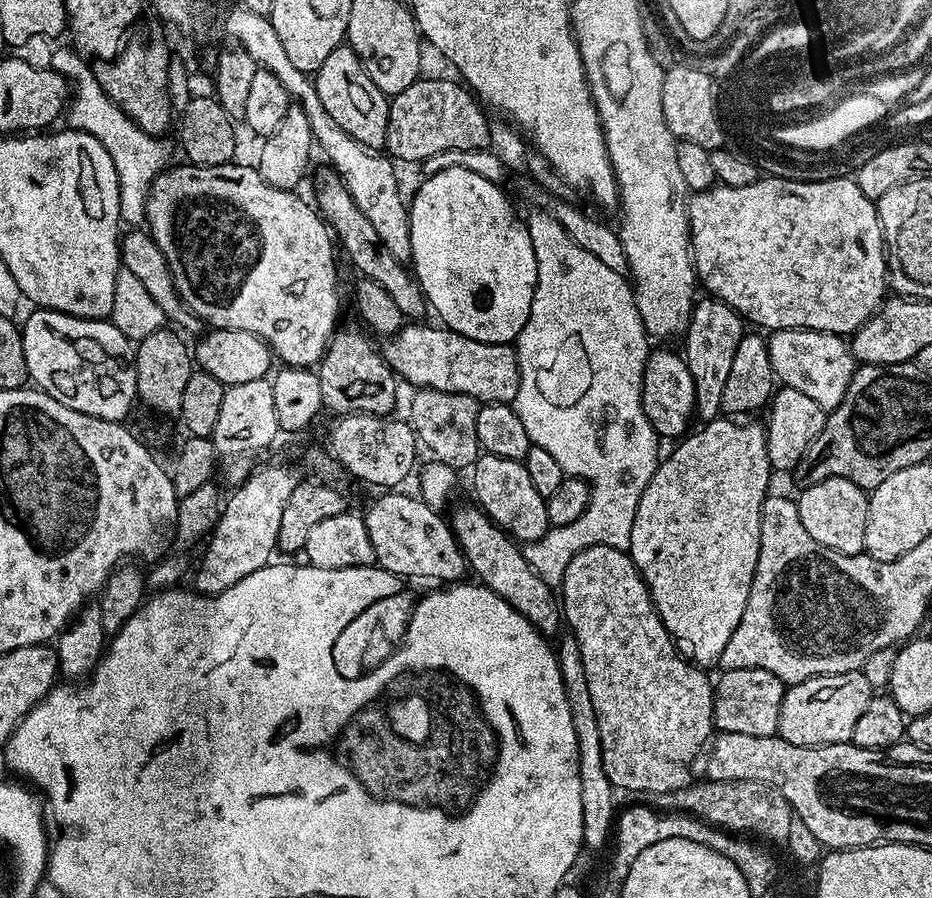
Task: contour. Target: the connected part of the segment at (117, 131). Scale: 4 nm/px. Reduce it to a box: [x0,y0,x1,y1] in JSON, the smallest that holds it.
[50,46,170,226]

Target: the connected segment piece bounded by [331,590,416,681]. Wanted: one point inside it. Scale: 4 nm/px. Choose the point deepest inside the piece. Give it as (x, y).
(367, 641)

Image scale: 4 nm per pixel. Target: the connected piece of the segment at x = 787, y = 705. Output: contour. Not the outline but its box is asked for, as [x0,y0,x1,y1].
[778,671,874,746]

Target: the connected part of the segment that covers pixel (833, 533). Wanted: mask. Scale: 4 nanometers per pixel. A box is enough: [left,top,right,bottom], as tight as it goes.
[796,478,869,555]

